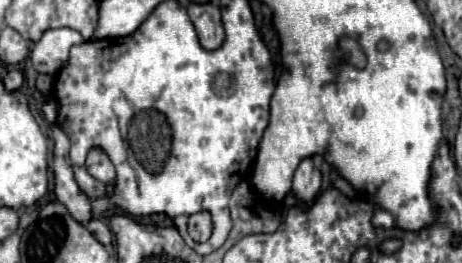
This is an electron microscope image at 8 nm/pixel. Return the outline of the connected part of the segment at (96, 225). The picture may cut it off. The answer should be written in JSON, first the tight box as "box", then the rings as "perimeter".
{"box":[85,218,113,244],"perimeter":[[[91,218],[87,224],[85,224],[85,228],[101,242],[101,244],[111,244],[111,240],[113,240],[113,234],[111,234],[111,230],[109,230],[109,226],[105,224],[105,222],[101,222],[101,220],[97,220],[97,218]]]}

